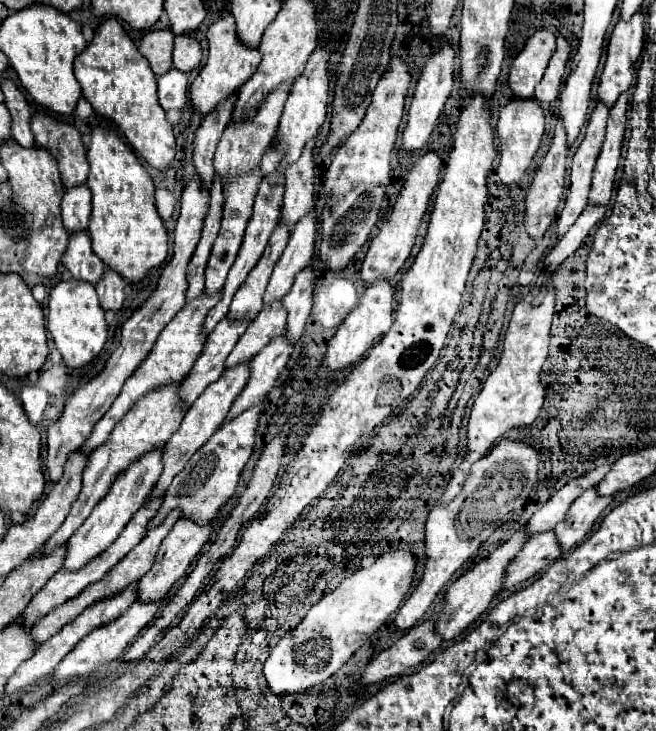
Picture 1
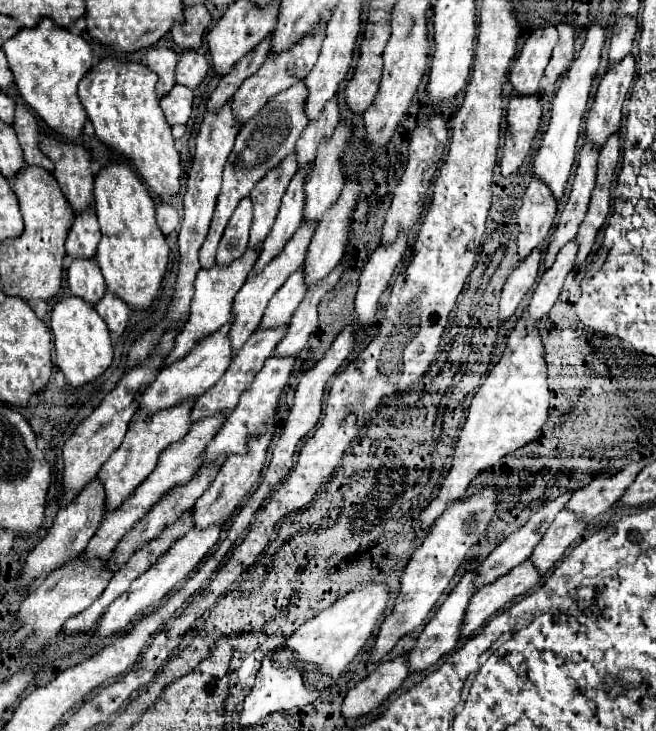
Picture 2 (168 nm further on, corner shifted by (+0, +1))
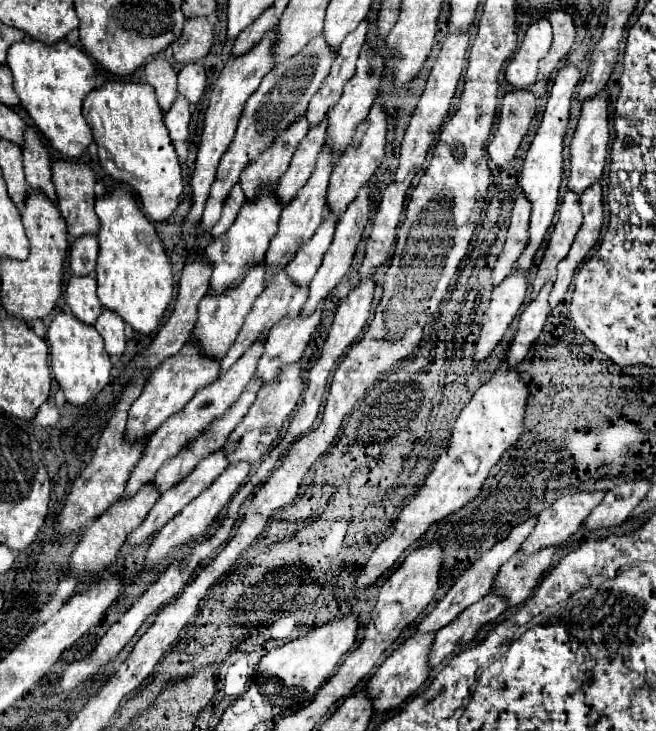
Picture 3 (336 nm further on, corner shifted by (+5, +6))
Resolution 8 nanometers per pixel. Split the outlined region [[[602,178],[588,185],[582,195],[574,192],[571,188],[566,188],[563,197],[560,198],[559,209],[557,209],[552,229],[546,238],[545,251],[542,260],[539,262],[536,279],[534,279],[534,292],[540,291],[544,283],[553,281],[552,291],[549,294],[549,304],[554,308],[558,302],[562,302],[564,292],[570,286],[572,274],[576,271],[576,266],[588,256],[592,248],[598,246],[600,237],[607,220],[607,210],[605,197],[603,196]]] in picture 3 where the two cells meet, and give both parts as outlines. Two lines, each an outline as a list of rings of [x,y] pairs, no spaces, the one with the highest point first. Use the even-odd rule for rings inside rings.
[[[602,178],[588,185],[580,197],[583,212],[583,221],[572,241],[567,256],[557,264],[557,277],[553,281],[552,291],[549,294],[549,304],[554,308],[562,302],[564,292],[570,286],[572,274],[576,266],[588,256],[592,248],[598,246],[600,237],[607,220],[605,197],[603,196]]]
[[[566,188],[560,198],[552,229],[546,238],[545,251],[539,262],[536,279],[534,279],[534,292],[540,291],[547,281],[555,281],[557,277],[557,264],[564,259],[571,248],[572,241],[580,229],[583,221],[583,212],[578,193]]]

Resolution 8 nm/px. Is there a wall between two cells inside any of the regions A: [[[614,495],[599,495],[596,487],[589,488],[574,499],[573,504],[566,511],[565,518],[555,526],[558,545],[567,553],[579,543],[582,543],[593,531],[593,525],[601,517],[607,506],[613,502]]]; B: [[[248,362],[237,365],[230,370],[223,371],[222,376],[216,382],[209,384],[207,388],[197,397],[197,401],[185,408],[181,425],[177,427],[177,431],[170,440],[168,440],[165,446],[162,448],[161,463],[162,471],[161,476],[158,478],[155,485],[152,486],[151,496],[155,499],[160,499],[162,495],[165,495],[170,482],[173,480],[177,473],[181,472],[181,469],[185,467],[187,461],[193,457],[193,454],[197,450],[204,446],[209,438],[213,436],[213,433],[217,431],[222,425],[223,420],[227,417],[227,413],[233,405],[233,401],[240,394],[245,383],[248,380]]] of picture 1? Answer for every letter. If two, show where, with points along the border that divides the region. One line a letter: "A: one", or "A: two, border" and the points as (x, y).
A: one
B: one

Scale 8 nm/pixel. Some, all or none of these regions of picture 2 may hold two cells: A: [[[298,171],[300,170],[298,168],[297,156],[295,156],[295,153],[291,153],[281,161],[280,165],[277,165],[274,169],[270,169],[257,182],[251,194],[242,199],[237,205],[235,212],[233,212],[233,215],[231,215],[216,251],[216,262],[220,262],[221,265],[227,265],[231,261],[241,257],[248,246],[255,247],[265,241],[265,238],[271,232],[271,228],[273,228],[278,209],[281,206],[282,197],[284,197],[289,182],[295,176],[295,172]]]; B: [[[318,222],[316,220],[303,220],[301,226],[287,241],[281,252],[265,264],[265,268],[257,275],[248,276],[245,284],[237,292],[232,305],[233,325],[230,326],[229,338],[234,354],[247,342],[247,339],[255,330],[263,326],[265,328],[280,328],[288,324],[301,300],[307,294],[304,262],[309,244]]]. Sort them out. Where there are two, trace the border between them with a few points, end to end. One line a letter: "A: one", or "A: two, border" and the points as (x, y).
A: two, border (248, 195), (253, 210), (248, 245)
B: two, border (303, 266), (297, 268), (270, 297), (262, 314), (260, 325)

